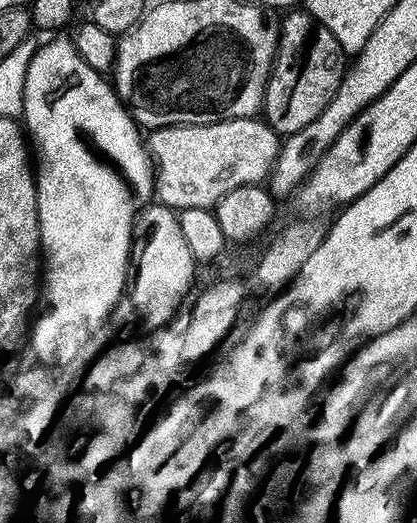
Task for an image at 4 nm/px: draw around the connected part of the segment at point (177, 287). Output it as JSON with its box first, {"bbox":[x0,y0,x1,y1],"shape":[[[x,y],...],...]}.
{"bbox":[130,203,198,330],"shape":[[[148,203],[137,212],[132,222],[132,257],[134,276],[130,281],[130,300],[149,330],[166,325],[181,312],[183,305],[180,304],[191,291],[198,268],[198,262],[182,235],[179,216],[169,205]]]}

